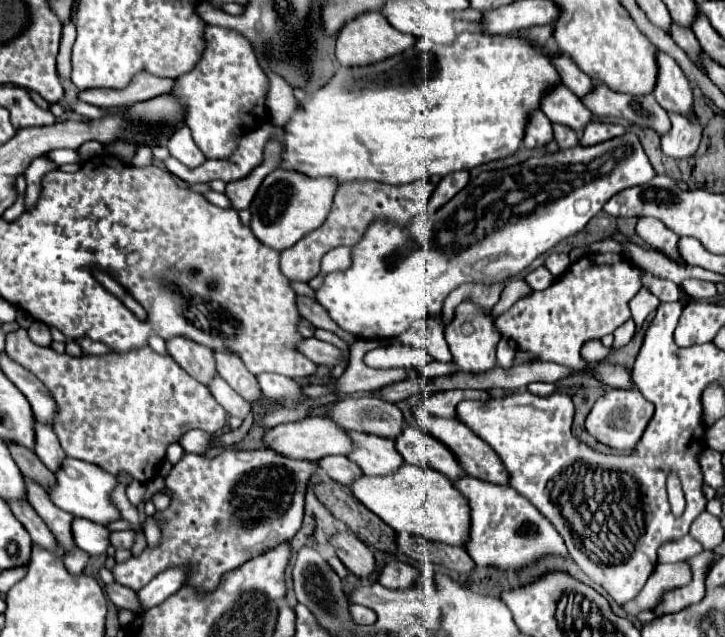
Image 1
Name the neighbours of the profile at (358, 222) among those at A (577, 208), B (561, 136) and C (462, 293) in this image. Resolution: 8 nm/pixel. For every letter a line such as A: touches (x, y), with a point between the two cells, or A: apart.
A: touches (373, 221)
B: apart
C: apart

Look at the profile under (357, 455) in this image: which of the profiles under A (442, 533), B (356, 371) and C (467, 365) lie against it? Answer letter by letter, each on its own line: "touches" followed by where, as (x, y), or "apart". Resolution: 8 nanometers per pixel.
A: touches (383, 475)
B: apart
C: apart

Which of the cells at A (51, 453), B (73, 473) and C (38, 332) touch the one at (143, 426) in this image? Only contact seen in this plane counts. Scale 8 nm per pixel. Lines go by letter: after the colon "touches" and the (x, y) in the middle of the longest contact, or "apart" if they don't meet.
A: touches (58, 441)
B: touches (93, 463)
C: touches (35, 341)

